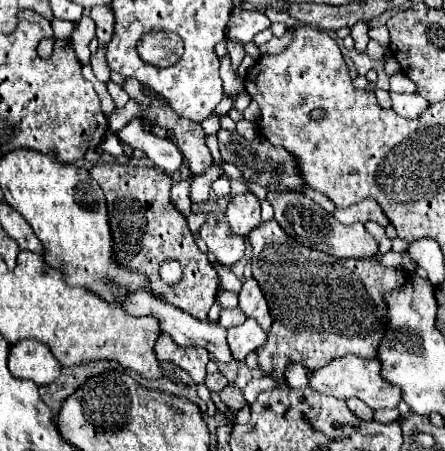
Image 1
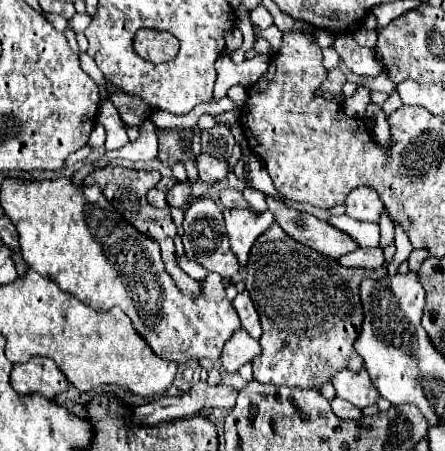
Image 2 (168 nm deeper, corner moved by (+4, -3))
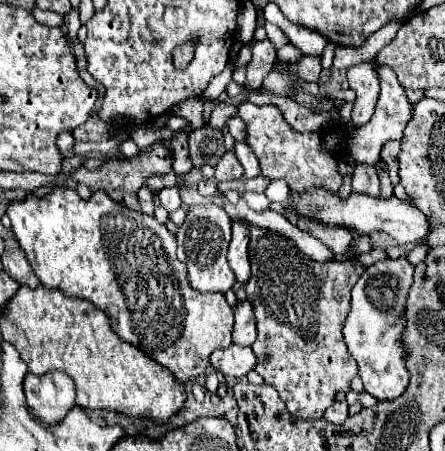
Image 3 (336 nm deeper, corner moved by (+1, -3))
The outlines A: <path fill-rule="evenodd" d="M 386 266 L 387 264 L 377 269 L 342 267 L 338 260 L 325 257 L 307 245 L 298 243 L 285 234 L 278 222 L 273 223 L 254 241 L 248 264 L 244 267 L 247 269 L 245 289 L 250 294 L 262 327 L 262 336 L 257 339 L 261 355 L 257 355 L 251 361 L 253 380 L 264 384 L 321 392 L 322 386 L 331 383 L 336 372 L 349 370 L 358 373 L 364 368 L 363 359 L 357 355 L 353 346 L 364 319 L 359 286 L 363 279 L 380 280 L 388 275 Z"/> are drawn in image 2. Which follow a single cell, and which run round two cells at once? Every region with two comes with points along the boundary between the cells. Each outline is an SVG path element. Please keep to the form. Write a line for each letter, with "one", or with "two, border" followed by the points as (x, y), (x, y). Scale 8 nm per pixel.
A: one

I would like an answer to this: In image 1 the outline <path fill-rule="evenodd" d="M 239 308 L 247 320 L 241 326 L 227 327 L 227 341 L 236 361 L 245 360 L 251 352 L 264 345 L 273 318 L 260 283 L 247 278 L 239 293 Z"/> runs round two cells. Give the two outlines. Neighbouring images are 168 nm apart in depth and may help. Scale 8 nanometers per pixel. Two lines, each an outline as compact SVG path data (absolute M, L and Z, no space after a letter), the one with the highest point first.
M254 277L247 278L243 283L239 293L239 308L246 314L246 317L252 317L265 332L269 332L273 318L266 297L260 288L260 283Z
M252 317L241 326L227 327L227 341L236 361L245 360L251 352L264 345L267 332Z

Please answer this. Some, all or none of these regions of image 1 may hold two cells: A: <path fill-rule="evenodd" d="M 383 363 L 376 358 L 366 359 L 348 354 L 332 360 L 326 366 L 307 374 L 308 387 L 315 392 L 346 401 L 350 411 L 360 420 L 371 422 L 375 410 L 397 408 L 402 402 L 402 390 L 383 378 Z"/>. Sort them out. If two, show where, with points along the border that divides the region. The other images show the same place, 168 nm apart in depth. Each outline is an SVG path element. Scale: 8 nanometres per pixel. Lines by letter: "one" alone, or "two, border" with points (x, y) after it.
A: two, border (345, 400), (348, 398), (359, 398), (374, 410)

